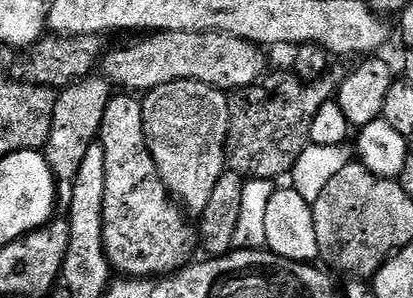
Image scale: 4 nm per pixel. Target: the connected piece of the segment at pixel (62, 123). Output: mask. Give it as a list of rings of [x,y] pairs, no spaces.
[[[103,77],[82,79],[79,83],[73,83],[71,87],[63,88],[57,94],[50,137],[46,144],[46,158],[61,184],[71,184],[72,178],[82,166],[82,157],[86,157],[86,149],[90,149],[90,145],[97,142],[102,117],[106,117],[106,105],[113,94],[113,88]]]

